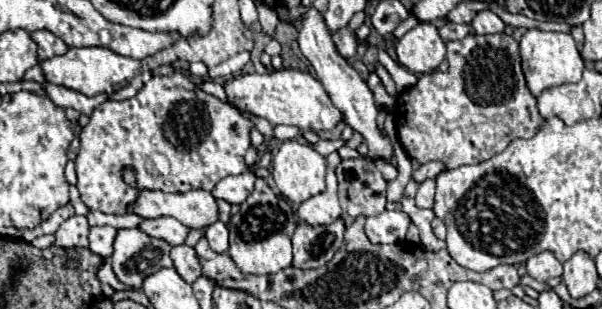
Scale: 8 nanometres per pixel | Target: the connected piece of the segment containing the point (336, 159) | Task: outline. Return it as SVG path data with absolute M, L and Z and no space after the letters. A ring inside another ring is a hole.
M332 152L326 156L328 170L326 170L326 190L318 196L308 198L306 202L300 204L298 216L300 220L320 226L320 224L330 224L338 216L342 216L342 208L338 204L338 180L336 180L336 166L342 162L342 156L338 152Z

